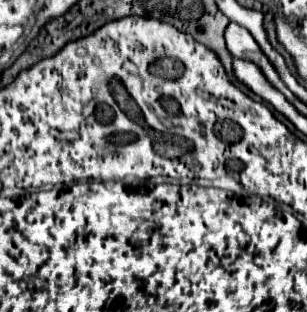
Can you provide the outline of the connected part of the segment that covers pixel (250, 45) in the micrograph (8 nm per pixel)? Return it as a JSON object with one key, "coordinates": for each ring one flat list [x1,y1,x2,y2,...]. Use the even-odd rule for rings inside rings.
{"coordinates":[[230,22,226,32,224,32,224,40,228,46,228,52,236,58,244,58,254,62,256,66,260,66,262,74,268,78,268,82,272,82,272,86,276,86,282,94,290,94,290,90,282,84,280,76,276,74,276,70,272,68,272,64,268,62,268,58,264,56,264,52,260,50,260,46,256,44,256,40,252,38,252,34,248,30,244,30,242,26],[288,90,288,92,286,92]]}

